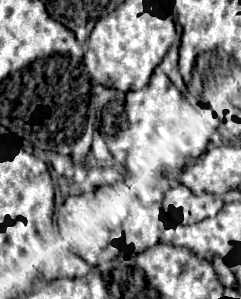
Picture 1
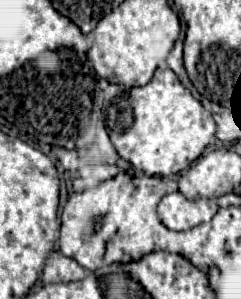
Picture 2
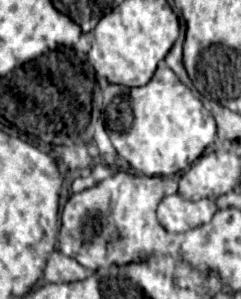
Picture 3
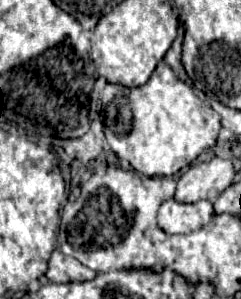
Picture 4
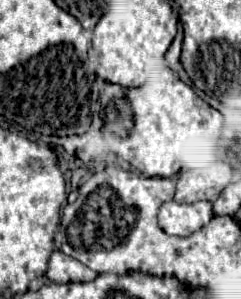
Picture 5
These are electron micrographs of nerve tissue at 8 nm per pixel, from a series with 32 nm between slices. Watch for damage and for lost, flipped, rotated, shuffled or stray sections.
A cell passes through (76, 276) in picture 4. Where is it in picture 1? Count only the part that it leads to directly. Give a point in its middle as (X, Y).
(63, 264)

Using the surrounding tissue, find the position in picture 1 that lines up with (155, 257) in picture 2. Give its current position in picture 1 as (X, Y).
(160, 253)

